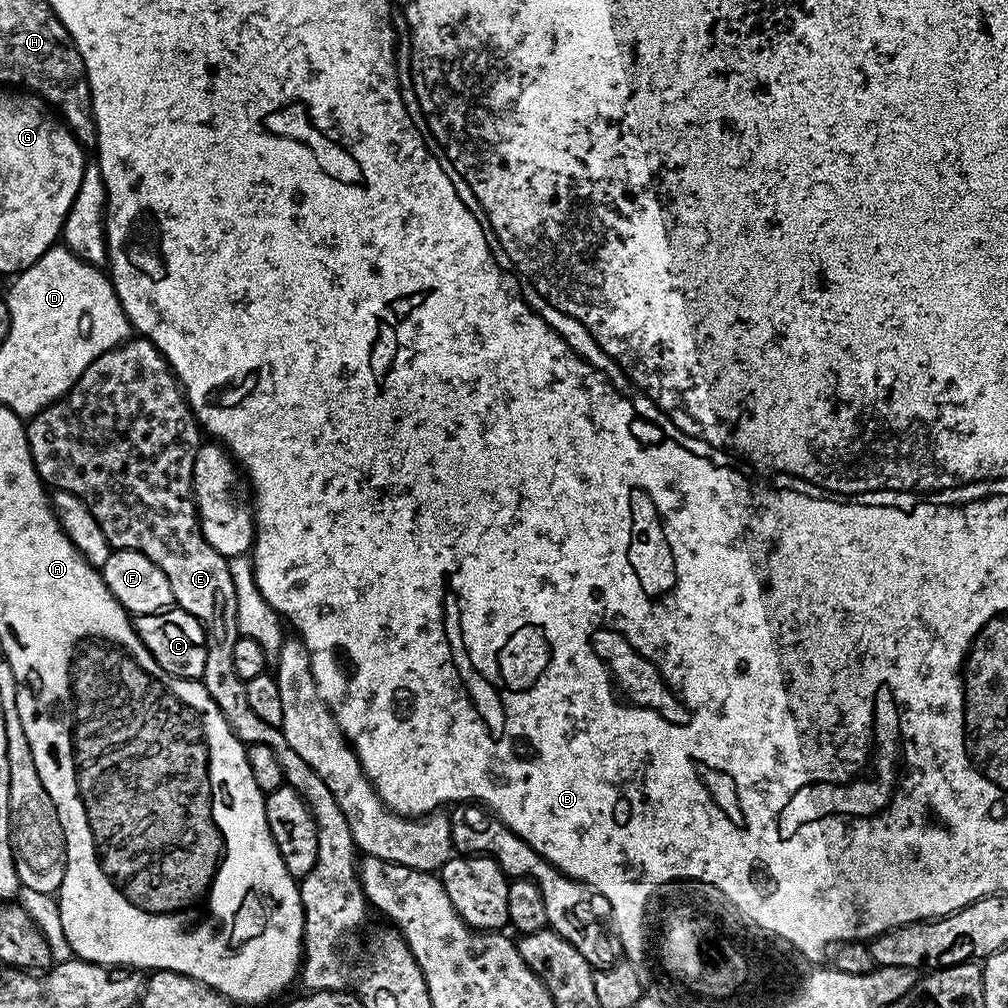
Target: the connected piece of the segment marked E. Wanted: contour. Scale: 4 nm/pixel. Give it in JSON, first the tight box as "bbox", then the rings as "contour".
{"bbox":[26,338,370,992],"contour":[[[129,338],[117,348],[111,348],[109,352],[94,358],[72,391],[31,417],[26,427],[32,461],[45,485],[82,498],[90,514],[98,518],[98,526],[102,526],[102,534],[106,534],[112,549],[129,548],[146,554],[146,558],[150,558],[150,562],[154,562],[154,566],[158,566],[158,570],[170,578],[175,607],[189,612],[204,627],[208,645],[202,683],[210,698],[214,698],[214,706],[222,710],[230,730],[245,746],[261,744],[274,750],[278,766],[282,766],[285,785],[295,790],[306,802],[316,823],[318,858],[310,874],[299,881],[300,901],[304,911],[304,958],[299,979],[302,984],[304,980],[305,989],[313,992],[343,989],[344,964],[340,961],[340,939],[347,932],[354,931],[363,922],[364,915],[370,912],[370,905],[364,899],[360,885],[358,849],[350,834],[350,822],[346,822],[346,814],[342,814],[326,782],[322,782],[321,776],[299,756],[290,742],[286,742],[281,728],[270,726],[270,722],[254,714],[250,701],[246,699],[246,681],[238,678],[234,671],[234,642],[238,635],[238,602],[234,594],[234,578],[230,578],[228,560],[218,554],[210,542],[204,540],[200,529],[196,500],[192,496],[192,471],[196,451],[202,443],[202,429],[184,396],[180,381],[168,367],[162,353],[149,340]]]}

